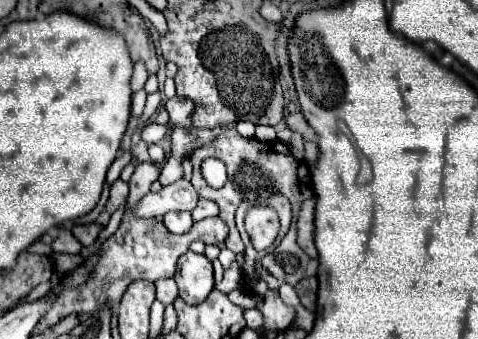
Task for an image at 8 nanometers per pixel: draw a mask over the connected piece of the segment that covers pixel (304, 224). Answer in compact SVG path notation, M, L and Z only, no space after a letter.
M307 199L301 205L299 211L299 219L297 219L297 245L309 255L309 257L317 257L315 251L315 243L313 243L313 213L315 213L315 201Z

